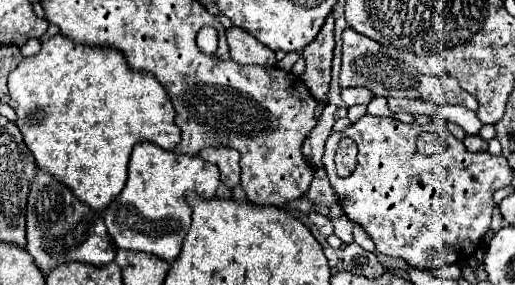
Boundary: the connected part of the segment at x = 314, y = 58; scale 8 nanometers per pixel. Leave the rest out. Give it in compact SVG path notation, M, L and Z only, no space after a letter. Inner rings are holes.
M333 16L325 20L317 38L303 50L305 72L301 80L311 90L315 100L327 102L329 82L331 82L331 56L333 56Z

